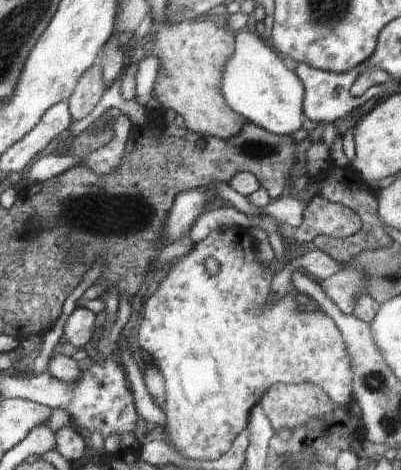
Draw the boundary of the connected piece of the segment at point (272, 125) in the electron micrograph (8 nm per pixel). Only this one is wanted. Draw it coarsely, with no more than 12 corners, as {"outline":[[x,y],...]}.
{"outline":[[242,30],[224,64],[226,104],[291,136],[302,81],[257,33]]}

